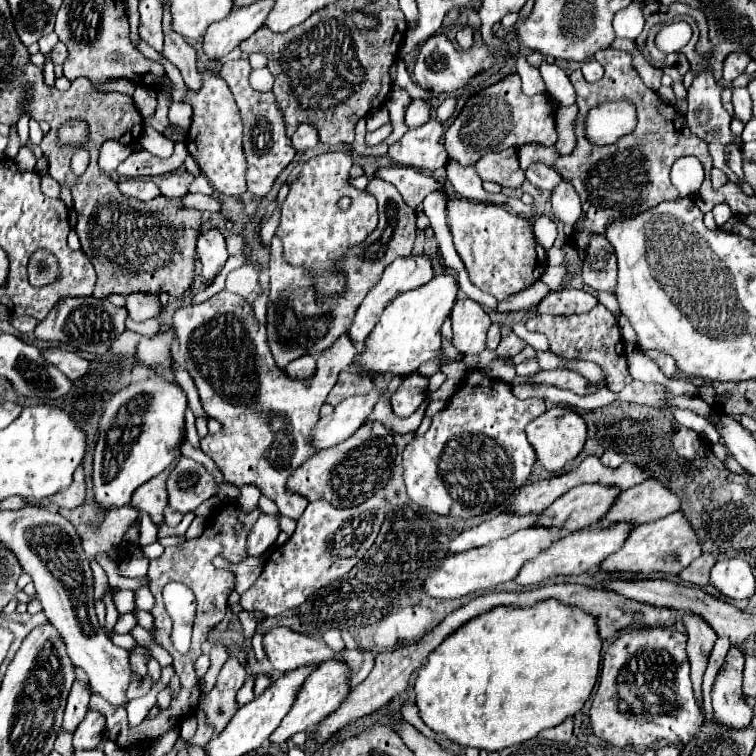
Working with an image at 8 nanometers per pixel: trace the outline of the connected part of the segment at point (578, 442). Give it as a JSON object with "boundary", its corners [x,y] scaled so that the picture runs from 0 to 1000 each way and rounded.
{"boundary":[[[755,538],[724,541],[716,552],[710,552],[708,557],[702,557],[697,562],[694,573],[710,599],[710,607],[716,610],[716,615],[724,623],[742,623],[750,610],[761,607],[771,597],[771,589],[776,583],[776,562],[771,557],[771,552],[763,544],[758,544]]]}

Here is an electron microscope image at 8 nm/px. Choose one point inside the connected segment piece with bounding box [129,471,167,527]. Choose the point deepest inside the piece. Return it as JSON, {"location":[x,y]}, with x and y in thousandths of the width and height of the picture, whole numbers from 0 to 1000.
{"location":[200,659]}

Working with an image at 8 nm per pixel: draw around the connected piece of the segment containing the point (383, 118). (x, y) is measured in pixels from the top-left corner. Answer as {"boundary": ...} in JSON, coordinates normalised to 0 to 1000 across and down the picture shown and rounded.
{"boundary":[[[501,142],[501,144],[491,147],[491,152],[485,152],[483,157],[485,157],[485,173],[496,173],[499,168],[515,163],[515,147],[512,147],[512,142]]]}

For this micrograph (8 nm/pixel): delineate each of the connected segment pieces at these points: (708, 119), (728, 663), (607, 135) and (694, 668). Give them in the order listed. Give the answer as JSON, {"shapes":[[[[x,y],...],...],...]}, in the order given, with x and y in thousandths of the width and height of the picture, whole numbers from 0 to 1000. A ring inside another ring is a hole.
{"shapes":[[[[933,89],[919,99],[911,115],[909,136],[911,147],[906,149],[906,160],[914,176],[919,176],[935,189],[980,189],[967,179],[964,163],[970,155],[954,139],[954,115],[948,112],[946,99],[940,99],[940,89]]],[[[967,856],[956,882],[946,896],[940,917],[948,959],[962,959],[967,964],[983,964],[993,959],[996,938],[980,925],[980,888],[983,861],[978,856]]],[[[806,134],[782,144],[776,155],[776,181],[790,192],[813,189],[840,171],[840,142],[832,134]]],[[[903,813],[903,827],[909,832],[909,866],[911,866],[911,877],[914,877],[914,901],[917,901],[917,911],[919,911],[919,922],[927,930],[927,901],[930,901],[930,890],[935,885],[935,874],[938,874],[938,864],[948,848],[946,835],[940,835],[940,829],[935,829],[933,819],[925,819],[925,813]]]]}

